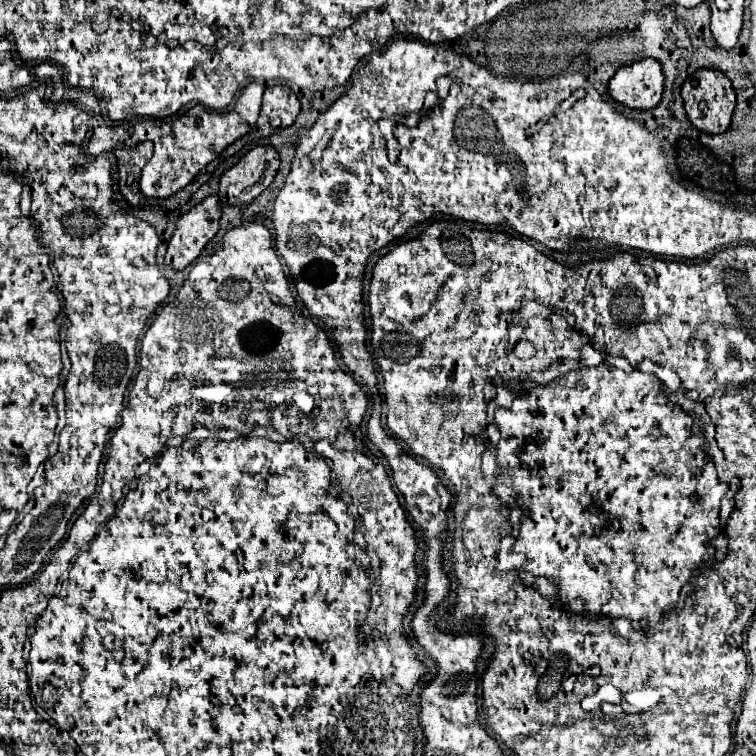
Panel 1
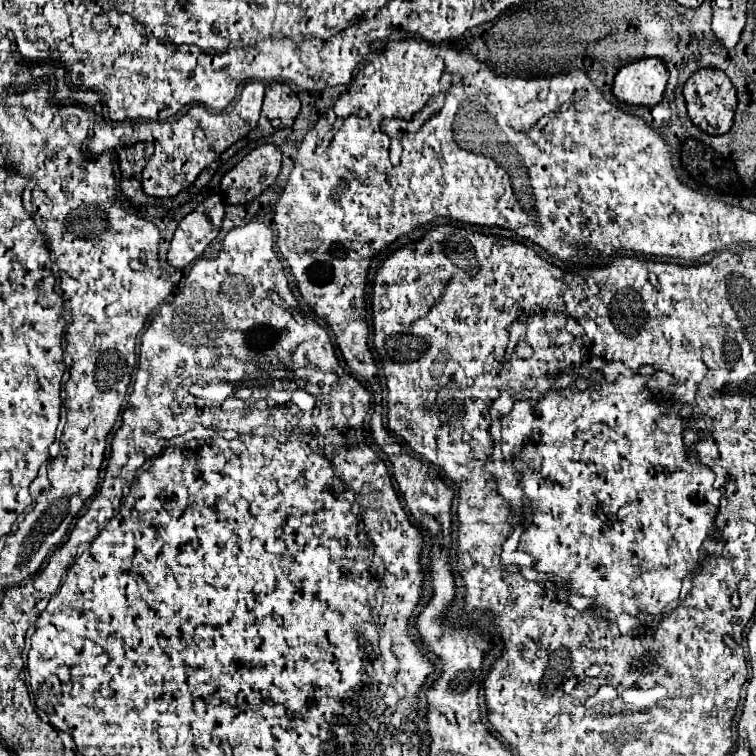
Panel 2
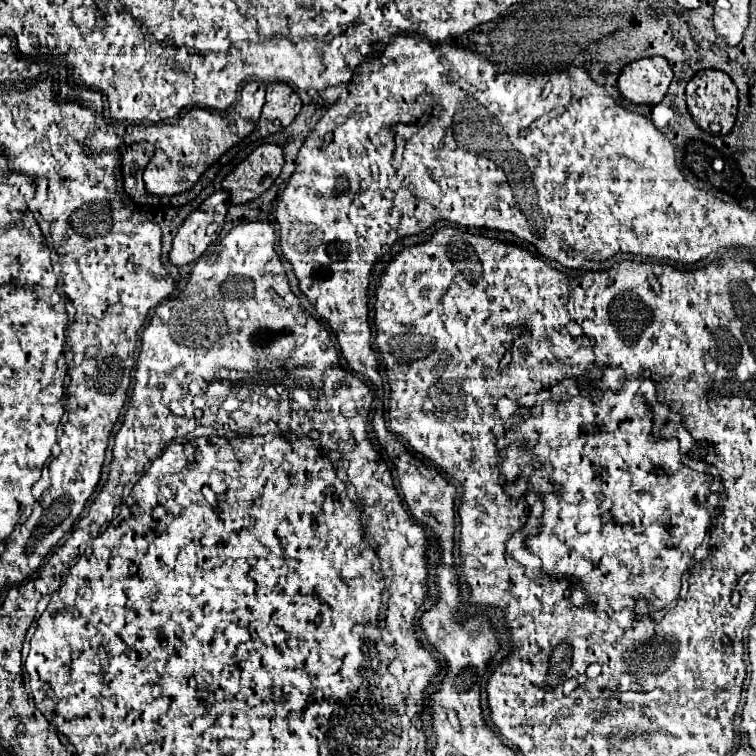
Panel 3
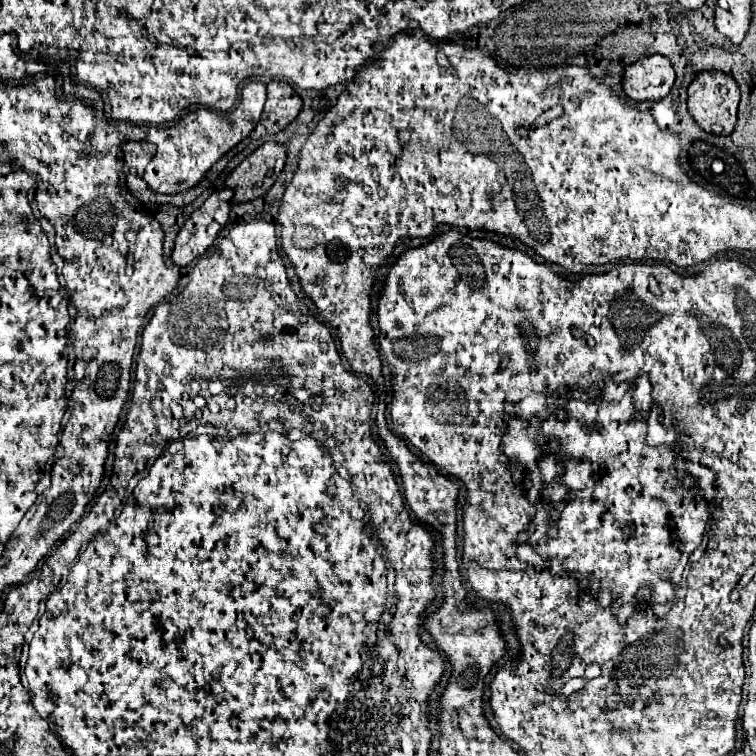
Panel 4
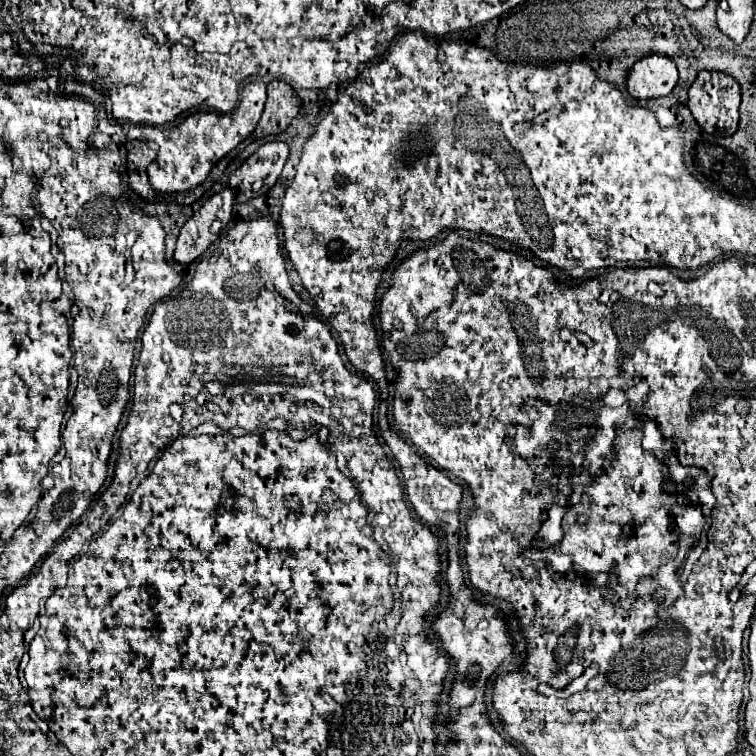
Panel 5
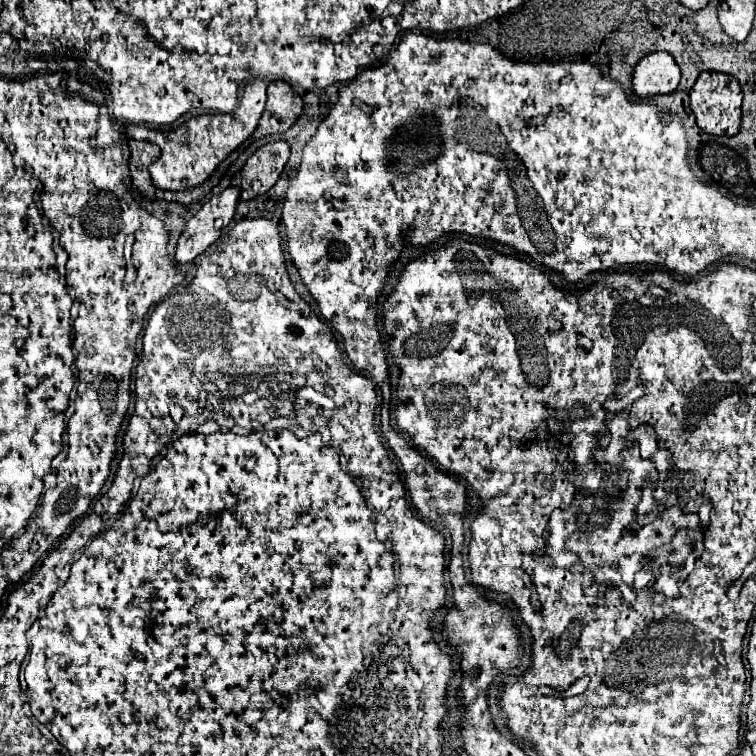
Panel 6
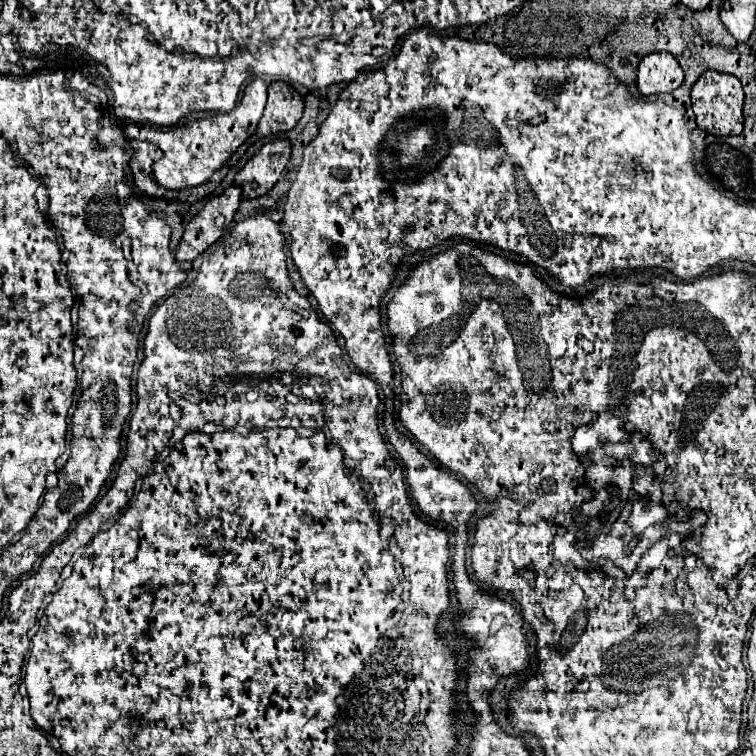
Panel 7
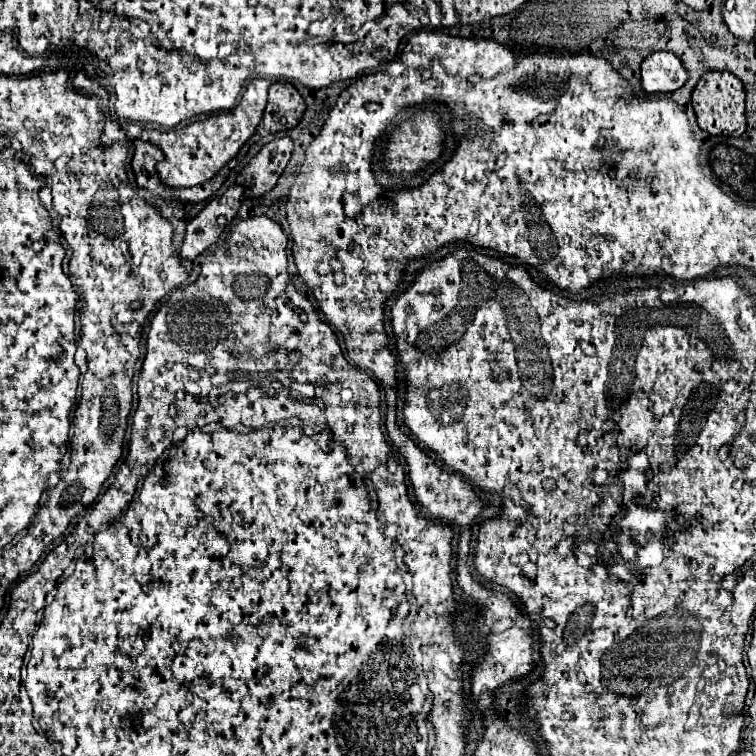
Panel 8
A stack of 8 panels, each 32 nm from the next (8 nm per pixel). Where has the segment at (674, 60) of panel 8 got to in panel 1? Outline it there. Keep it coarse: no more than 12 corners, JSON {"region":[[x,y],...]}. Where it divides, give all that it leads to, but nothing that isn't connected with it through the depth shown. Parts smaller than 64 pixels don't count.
{"region":[[658,60],[622,66],[610,96],[630,108],[654,108],[664,90]]}

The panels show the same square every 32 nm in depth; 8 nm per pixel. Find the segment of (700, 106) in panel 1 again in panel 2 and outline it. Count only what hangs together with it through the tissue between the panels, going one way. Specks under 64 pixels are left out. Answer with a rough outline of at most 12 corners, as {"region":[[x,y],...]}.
{"region":[[722,70],[684,86],[688,114],[706,134],[730,130],[738,100]]}

